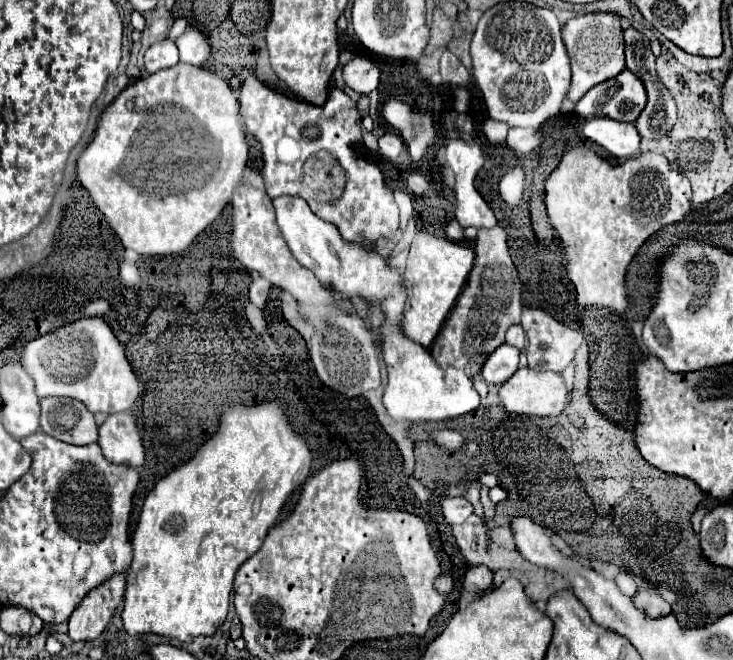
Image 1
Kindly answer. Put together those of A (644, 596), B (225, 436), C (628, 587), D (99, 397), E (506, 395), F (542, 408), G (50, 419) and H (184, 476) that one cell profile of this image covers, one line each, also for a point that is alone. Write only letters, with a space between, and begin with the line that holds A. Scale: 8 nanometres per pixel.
A
B H
C
D
E F
G

